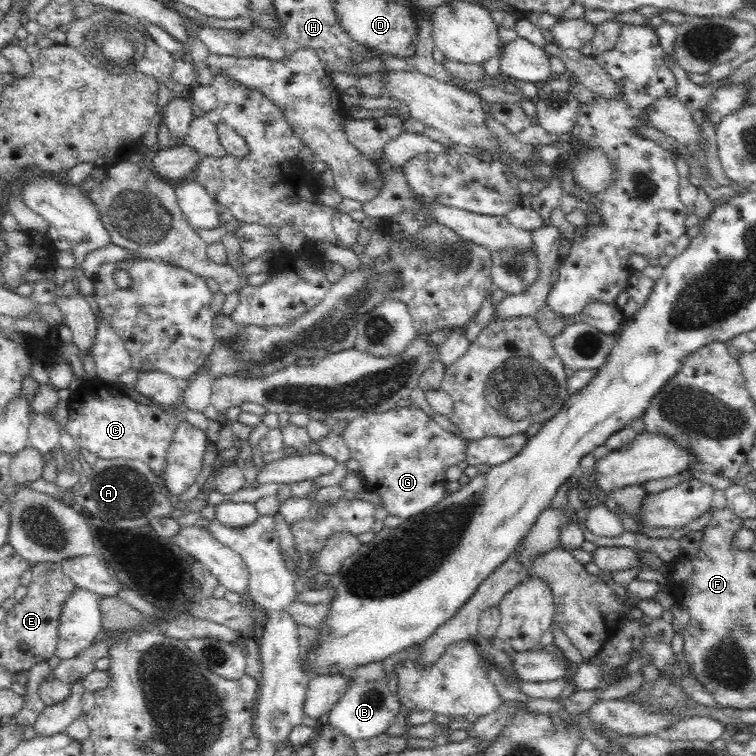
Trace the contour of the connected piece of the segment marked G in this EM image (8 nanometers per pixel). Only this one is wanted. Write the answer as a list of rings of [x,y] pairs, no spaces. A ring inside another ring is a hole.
[[[416,405],[409,409],[399,407],[378,414],[358,416],[348,423],[348,428],[341,435],[350,448],[352,458],[360,465],[359,472],[367,478],[365,490],[381,496],[388,513],[398,516],[400,520],[412,518],[438,504],[445,497],[446,468],[452,468],[459,460],[465,460],[468,440],[460,440],[442,430],[436,421],[430,419]]]

